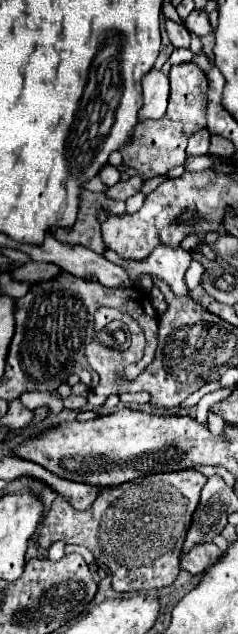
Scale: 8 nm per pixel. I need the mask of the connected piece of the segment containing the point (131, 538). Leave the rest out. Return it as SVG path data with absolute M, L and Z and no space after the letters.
M198 470L148 476L118 488L100 490L90 510L74 510L66 498L58 496L42 526L38 526L38 544L48 548L52 542L62 540L86 546L98 564L108 566L112 572L112 590L120 594L170 586L180 572L186 530L204 484L206 478Z

